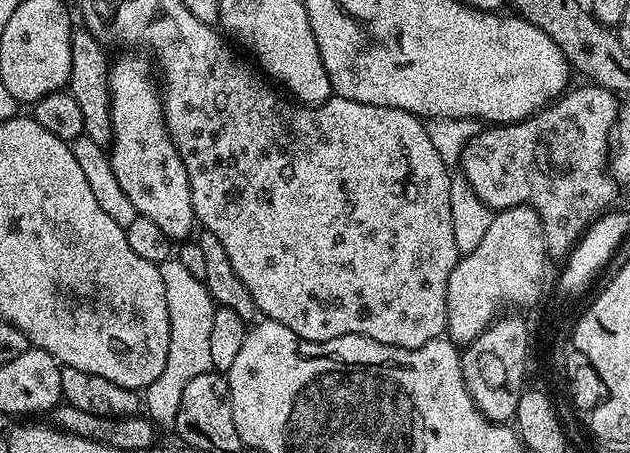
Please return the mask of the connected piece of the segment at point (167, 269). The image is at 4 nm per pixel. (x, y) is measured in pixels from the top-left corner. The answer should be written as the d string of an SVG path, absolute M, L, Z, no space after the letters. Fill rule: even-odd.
M169 258L162 261L160 273L162 282L166 282L166 310L170 310L170 354L166 354L166 366L162 370L162 374L158 374L158 378L154 378L154 382L150 382L150 386L143 389L142 408L157 429L172 430L176 426L178 406L182 406L182 393L185 392L186 385L194 378L198 378L198 374L213 371L210 362L210 329L214 323L217 305L212 303L212 295L209 294L204 281L194 278L194 274L190 274L190 270L186 270L186 266L182 266L180 259Z

